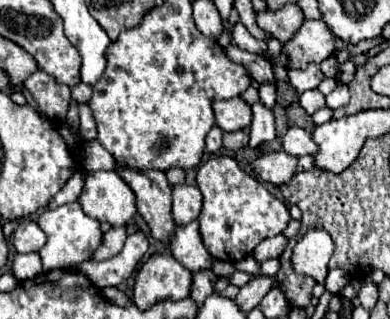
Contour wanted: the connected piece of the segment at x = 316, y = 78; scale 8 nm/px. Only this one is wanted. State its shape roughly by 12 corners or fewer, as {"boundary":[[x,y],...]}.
{"boundary":[[320,65],[291,69],[289,79],[297,93],[317,89],[325,79]]}

